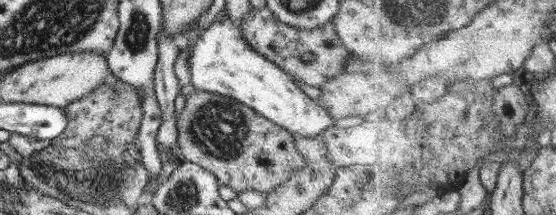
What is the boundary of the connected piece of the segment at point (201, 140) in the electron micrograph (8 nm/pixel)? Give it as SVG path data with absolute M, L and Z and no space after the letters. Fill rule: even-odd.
M193 90L184 99L184 106L176 119L176 128L181 162L194 163L206 169L216 177L219 186L225 185L236 193L243 190L269 193L277 185L287 181L294 169L305 165L303 156L293 146L293 138L286 129L230 97Z

